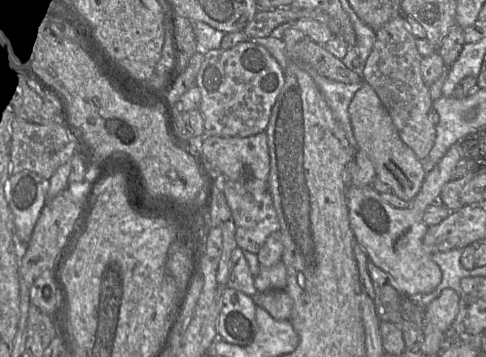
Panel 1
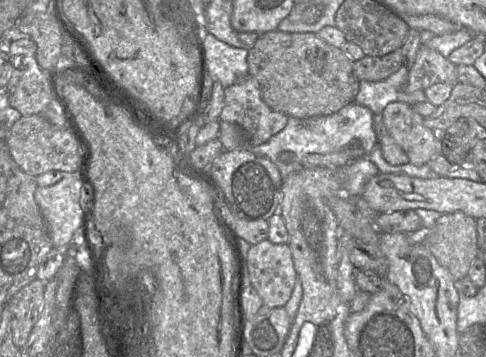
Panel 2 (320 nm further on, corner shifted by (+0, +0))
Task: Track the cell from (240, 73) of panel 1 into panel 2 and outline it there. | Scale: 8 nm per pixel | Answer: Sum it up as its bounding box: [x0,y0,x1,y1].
[219,75,288,145]

